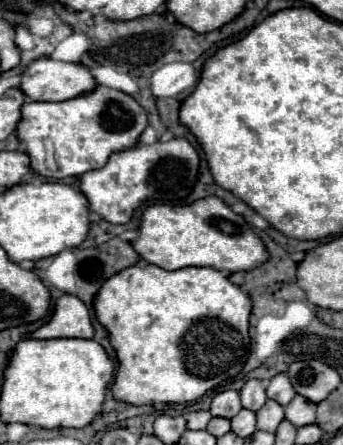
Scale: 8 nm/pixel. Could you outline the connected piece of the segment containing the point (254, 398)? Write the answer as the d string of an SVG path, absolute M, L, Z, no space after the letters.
M248 379L240 391L240 399L242 399L242 407L250 409L250 411L258 411L264 403L266 403L266 383L260 379Z

